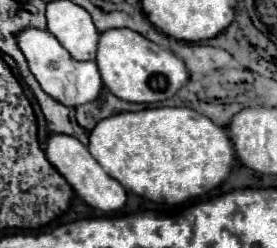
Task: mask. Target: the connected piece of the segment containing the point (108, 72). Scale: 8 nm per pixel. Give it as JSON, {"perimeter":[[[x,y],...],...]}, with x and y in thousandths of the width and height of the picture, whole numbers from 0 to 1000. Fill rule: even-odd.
{"perimeter":[[[412,113],[361,137],[347,258],[375,347],[455,411],[585,411],[621,395],[664,347],[664,331],[679,331],[679,282],[657,234],[462,113]]]}

